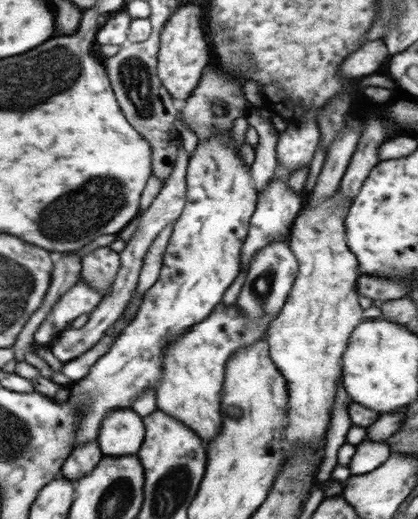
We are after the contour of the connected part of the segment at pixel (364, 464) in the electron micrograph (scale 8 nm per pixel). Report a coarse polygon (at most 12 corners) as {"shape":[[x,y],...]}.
{"shape":[[365,438],[348,464],[352,476],[364,475],[390,456],[390,444]]}

